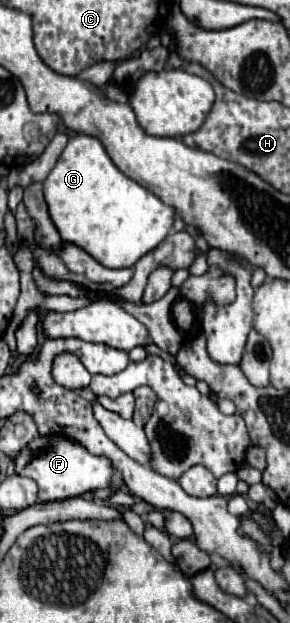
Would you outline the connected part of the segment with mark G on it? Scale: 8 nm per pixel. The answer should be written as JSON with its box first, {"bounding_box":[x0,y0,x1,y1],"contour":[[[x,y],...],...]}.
{"bounding_box":[43,135,175,269],"contour":[[[89,135],[69,139],[53,171],[43,181],[43,193],[61,239],[81,247],[111,269],[133,267],[139,257],[167,237],[175,221],[175,209],[123,175],[105,153],[101,141]]]}

